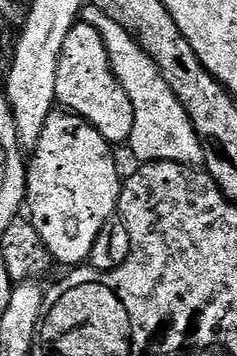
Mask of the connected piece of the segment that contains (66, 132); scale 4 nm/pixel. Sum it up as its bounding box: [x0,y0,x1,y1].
[28,110,124,266]

